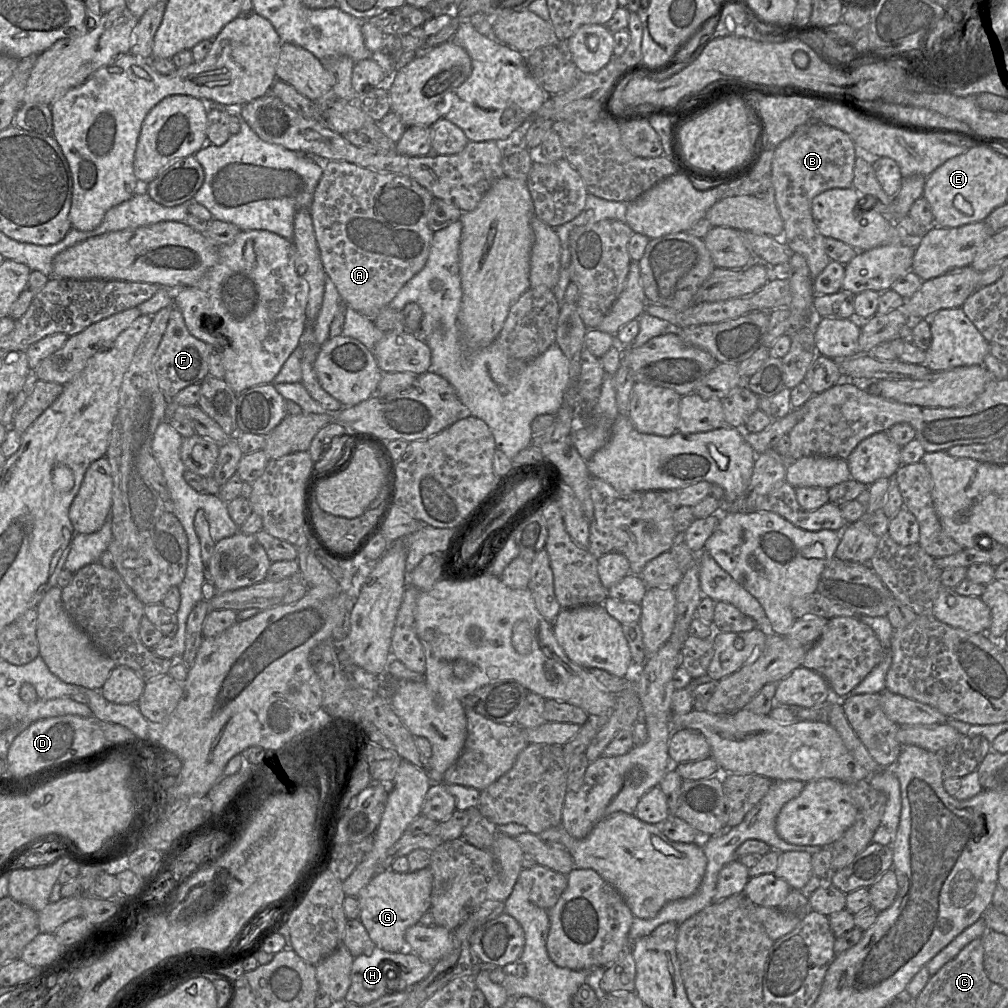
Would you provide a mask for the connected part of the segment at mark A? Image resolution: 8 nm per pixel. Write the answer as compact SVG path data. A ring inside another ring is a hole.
M346 161L323 163L323 174L315 189L309 212L323 268L328 278L335 284L347 307L351 307L364 316L374 316L380 309L388 306L399 290L424 267L429 256L434 233L427 223L427 214L433 198L428 190L413 179L401 174L378 172Z

